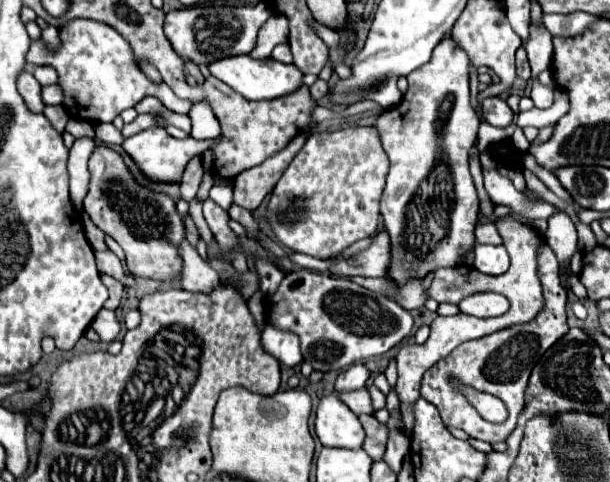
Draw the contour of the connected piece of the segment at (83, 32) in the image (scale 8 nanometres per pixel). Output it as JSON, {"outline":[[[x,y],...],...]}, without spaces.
{"outline":[[[76,18],[76,20],[70,20],[66,22],[62,28],[60,28],[60,46],[56,50],[48,48],[44,44],[42,38],[38,40],[32,40],[30,44],[30,50],[26,54],[26,62],[28,64],[34,64],[34,66],[52,66],[56,72],[58,72],[58,86],[62,88],[62,94],[64,94],[64,100],[62,100],[62,106],[66,108],[66,112],[72,116],[72,118],[80,118],[80,120],[86,120],[86,122],[112,122],[122,110],[128,110],[128,108],[134,108],[142,98],[146,96],[154,96],[158,98],[168,110],[172,112],[178,112],[178,114],[188,114],[190,112],[190,102],[186,100],[180,100],[178,96],[174,96],[174,92],[162,82],[162,84],[154,84],[136,64],[136,58],[132,54],[132,48],[130,44],[108,24],[102,24],[102,22],[96,22],[96,20],[82,20],[82,18]]]}

